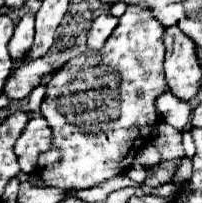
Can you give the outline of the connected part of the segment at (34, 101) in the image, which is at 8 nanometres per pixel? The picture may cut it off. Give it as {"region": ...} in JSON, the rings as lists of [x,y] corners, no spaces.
{"region":[[[39,84],[39,86],[31,92],[31,96],[29,96],[29,104],[27,104],[27,108],[29,108],[31,114],[37,114],[37,112],[39,112],[39,106],[41,106],[43,96],[45,96],[45,84]]]}

